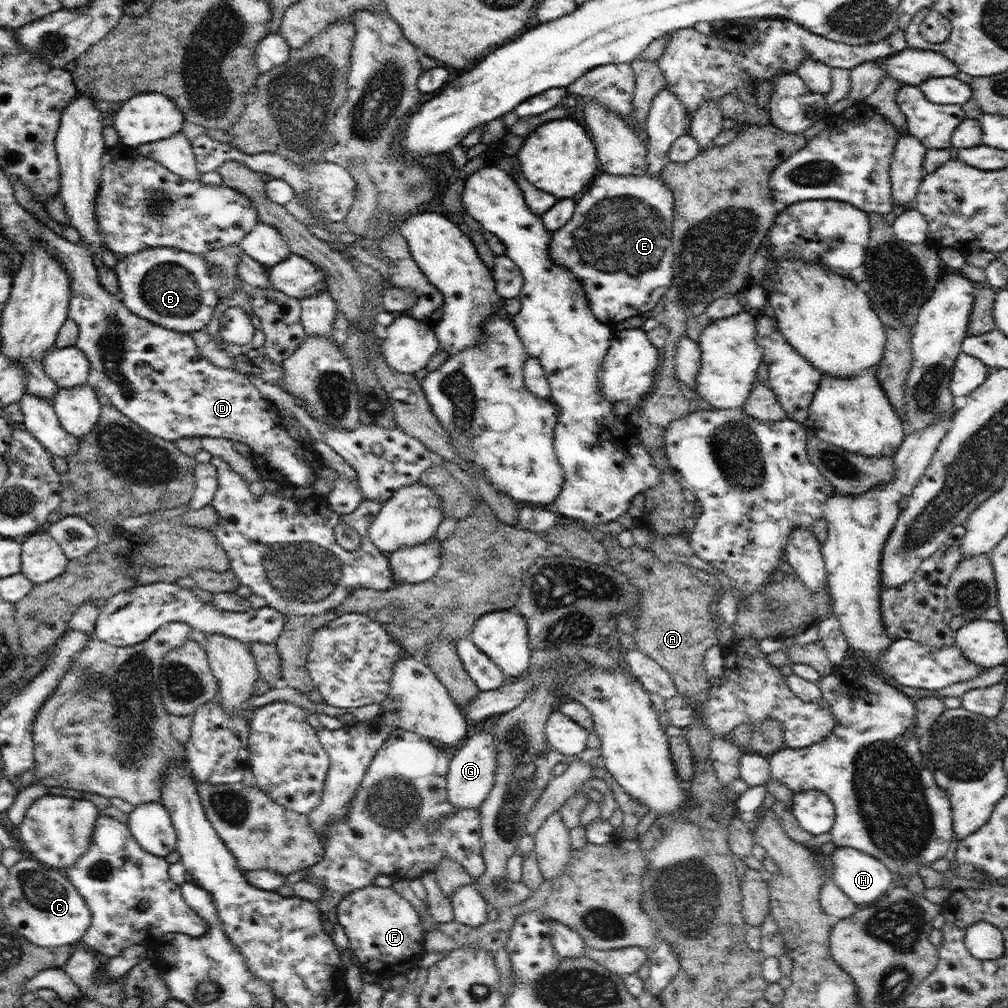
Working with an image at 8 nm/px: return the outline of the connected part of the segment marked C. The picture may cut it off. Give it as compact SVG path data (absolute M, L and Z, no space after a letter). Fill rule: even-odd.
M22 859L9 869L1 905L8 922L28 942L44 948L79 944L91 925L90 909L67 875L39 861Z

